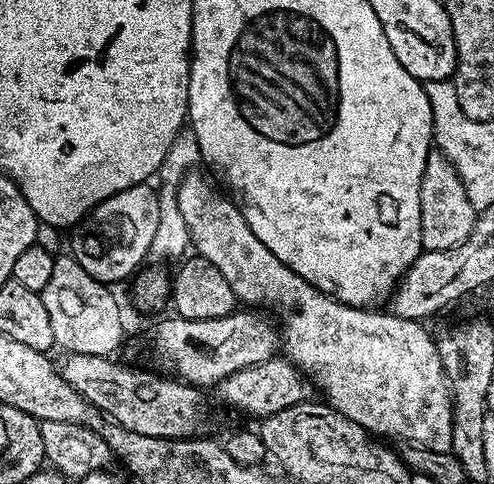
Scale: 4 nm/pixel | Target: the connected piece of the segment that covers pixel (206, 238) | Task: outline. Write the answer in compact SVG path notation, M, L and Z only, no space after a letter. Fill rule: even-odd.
M191 171L185 174L181 179L180 186L177 189L178 208L185 219L186 227L189 231L190 245L199 256L206 258L210 263L214 263L214 267L218 267L218 271L222 271L222 275L226 279L226 283L230 283L230 291L234 291L237 302L246 304L248 307L263 307L265 310L277 309L280 312L280 321L278 317L278 325L280 336L282 338L282 353L287 360L291 361L317 390L324 392L323 400L331 405L337 411L341 412L347 419L352 419L354 423L358 423L362 428L367 429L372 435L379 435L381 438L397 437L400 441L413 441L416 445L421 445L424 451L428 453L447 453L452 448L452 389L448 385L448 377L444 374L442 367L442 359L438 355L438 347L436 346L437 338L431 337L423 328L421 322L411 321L410 319L402 319L396 317L390 311L384 313L375 313L372 307L357 307L347 305L341 301L337 301L335 297L330 297L323 293L322 290L314 288L306 279L302 279L294 271L290 271L290 267L286 267L286 263L282 263L278 259L278 255L274 255L274 251L270 251L270 247L266 247L266 243L262 243L262 239L258 239L258 235L254 235L254 231L250 231L250 223L246 223L246 219L242 215L239 204L231 196L219 193L206 178L200 174L200 171Z

